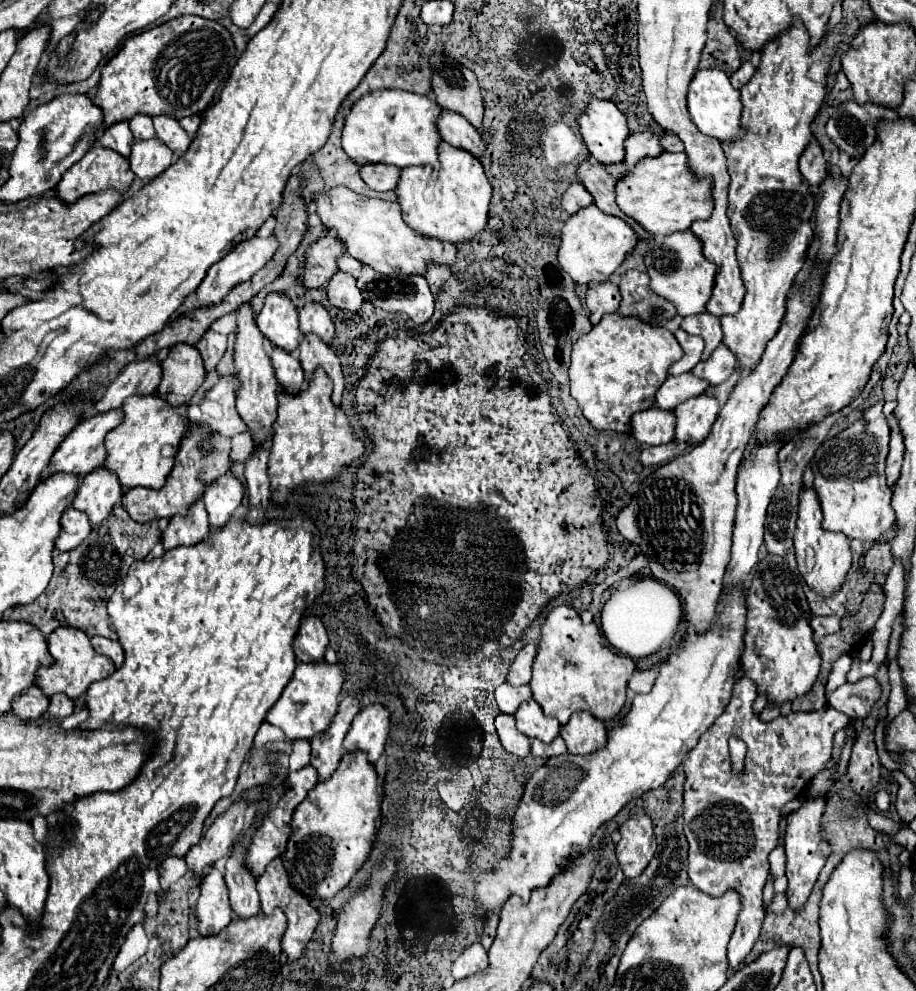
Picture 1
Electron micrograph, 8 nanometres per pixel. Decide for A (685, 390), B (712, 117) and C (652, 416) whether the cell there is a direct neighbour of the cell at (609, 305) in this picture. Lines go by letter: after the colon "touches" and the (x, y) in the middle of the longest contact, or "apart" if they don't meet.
A: apart
B: apart
C: apart

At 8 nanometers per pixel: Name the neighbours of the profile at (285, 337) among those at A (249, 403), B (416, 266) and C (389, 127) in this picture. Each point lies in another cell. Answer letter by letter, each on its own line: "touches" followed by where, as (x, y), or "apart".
A: touches (259, 328)
B: apart
C: apart

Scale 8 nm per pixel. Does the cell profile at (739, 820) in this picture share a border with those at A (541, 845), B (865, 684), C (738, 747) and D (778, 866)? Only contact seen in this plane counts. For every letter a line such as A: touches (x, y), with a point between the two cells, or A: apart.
A: touches (714, 721)
B: touches (840, 711)
C: touches (729, 756)
D: touches (775, 846)

